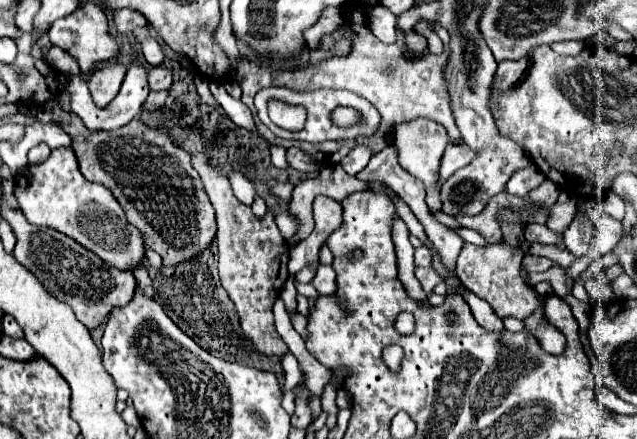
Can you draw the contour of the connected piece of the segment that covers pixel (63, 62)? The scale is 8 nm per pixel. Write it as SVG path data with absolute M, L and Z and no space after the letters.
M52 46L47 54L45 55L46 61L49 63L51 67L53 67L56 71L61 73L73 73L75 75L79 75L79 65L69 53L65 53L63 49Z

